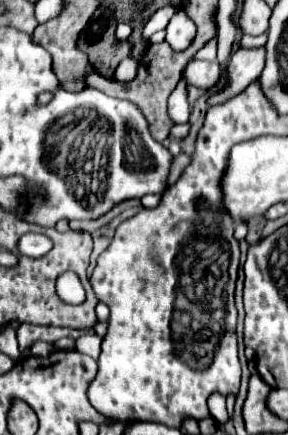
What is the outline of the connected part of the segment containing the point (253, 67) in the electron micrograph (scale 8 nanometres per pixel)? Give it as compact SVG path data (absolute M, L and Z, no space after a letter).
M239 48L236 50L228 64L227 76L229 78L225 80L225 86L207 98L207 106L211 108L211 106L225 104L227 100L231 100L239 92L243 92L249 86L249 82L253 82L255 78L261 76L263 66L265 66L265 48L253 48L253 50Z

